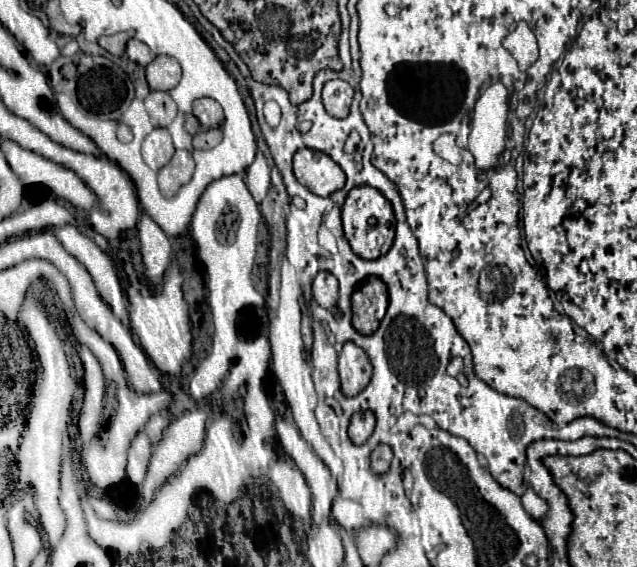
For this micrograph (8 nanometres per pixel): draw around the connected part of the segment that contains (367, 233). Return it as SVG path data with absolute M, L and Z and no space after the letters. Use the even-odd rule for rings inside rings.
M357 186L353 188L347 198L345 204L341 208L341 218L343 218L343 230L345 230L345 238L351 244L351 250L361 256L361 258L379 258L383 254L387 254L387 250L393 244L393 236L395 236L395 214L393 214L393 206L391 202L375 188L371 186ZM375 216L377 218L377 226L369 226L367 218Z

